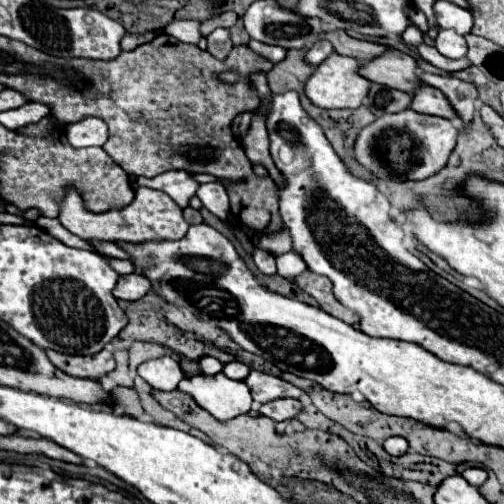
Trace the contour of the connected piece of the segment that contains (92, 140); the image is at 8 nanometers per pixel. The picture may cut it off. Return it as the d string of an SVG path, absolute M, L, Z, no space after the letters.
M88 117L72 123L66 127L66 137L72 147L94 147L103 144L103 136L108 136L109 131L106 123L96 117Z

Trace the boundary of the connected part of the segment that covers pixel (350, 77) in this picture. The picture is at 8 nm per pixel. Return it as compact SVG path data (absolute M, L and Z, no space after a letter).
M332 53L326 61L322 61L316 71L312 73L312 77L306 83L306 95L308 99L322 107L322 109L356 109L362 105L364 97L368 95L368 89L372 85L372 81L360 77L358 73L360 69L360 61L354 57L344 57L340 53Z

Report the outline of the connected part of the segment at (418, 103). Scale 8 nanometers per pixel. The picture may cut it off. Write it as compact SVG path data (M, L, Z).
M428 85L420 87L414 93L414 101L412 101L410 109L416 109L418 113L428 113L428 115L446 117L450 121L458 121L458 113L452 109L446 95L436 87L428 87Z

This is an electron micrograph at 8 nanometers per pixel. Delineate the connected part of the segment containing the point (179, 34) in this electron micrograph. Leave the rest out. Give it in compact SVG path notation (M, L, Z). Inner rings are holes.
M174 21L164 31L184 43L198 43L202 39L200 25L202 21Z

